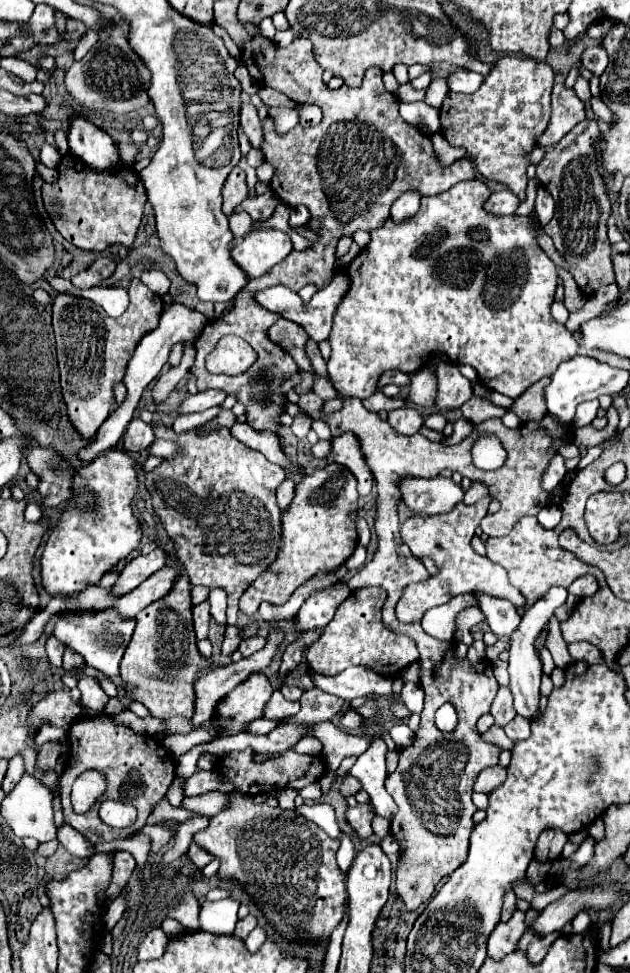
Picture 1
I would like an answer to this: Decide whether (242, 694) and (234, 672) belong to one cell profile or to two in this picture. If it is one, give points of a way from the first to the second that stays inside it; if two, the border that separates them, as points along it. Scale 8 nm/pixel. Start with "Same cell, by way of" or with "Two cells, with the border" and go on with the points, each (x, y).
Two cells, with the border (212, 720), (218, 702), (223, 697), (226, 697), (227, 693), (233, 691), (238, 684), (242, 683), (242, 680), (247, 680), (253, 673), (267, 672)

